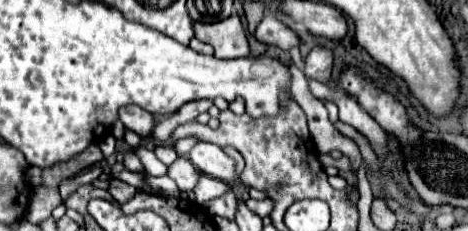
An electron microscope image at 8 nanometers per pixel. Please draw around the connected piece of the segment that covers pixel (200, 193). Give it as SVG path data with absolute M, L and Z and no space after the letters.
M201 175L201 183L197 183L197 187L195 187L195 201L199 205L205 205L207 201L219 197L225 191L231 191L231 185L219 181L219 179L213 179L209 175Z

